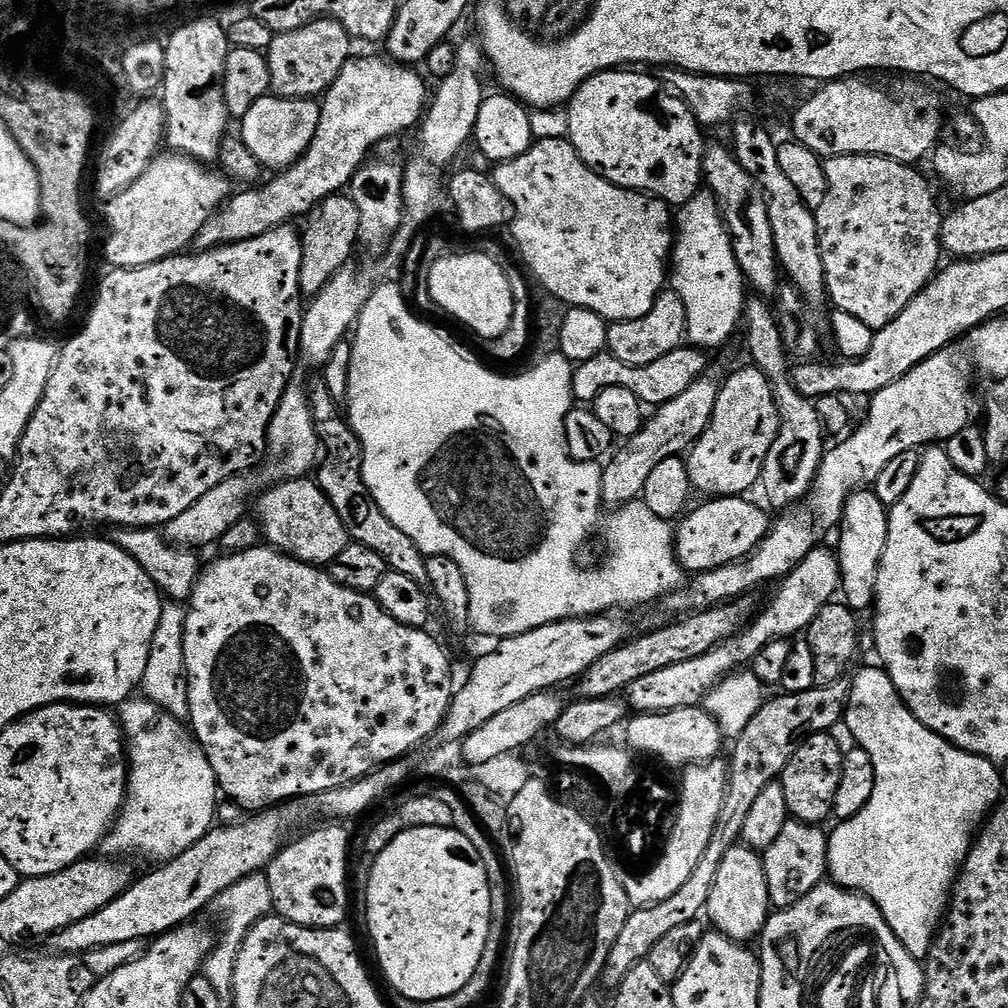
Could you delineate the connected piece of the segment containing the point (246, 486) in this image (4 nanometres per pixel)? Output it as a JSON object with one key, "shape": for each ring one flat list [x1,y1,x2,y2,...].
{"shape":[[299,382,289,384,287,390,282,394,282,398,276,407,274,418,268,427,268,447,266,455,261,459,255,470,249,470,238,476,226,478,226,482,222,482,218,486,214,486,214,490,210,490,210,494,202,494,202,498,198,498,198,502,194,502,194,506,190,506,190,510,186,510,186,514,178,514,178,518,174,518,166,525,166,535,173,544,187,546,193,550,200,550,203,544,215,545,222,538,222,534,226,534,226,530,230,530,230,526,234,526,234,522,245,519,248,508,248,499,252,495,263,493,265,490,284,483,285,480,298,480,309,475,308,472,317,467,318,461,322,456,322,445,320,443,320,432,316,428,316,419,312,413,312,401,310,392,307,387,303,388]]}

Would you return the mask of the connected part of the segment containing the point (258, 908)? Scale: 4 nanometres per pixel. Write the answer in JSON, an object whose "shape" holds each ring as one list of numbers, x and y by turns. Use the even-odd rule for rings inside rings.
{"shape":[[255,872,242,878,237,884,227,888,214,902,214,908,228,917,224,920,224,929,220,934,218,932,218,939,215,941,212,953,206,957,202,965,202,972,210,978,210,982,214,982,214,990,218,990,218,994,225,1002,231,1001,234,996,232,991,234,970,238,962,238,954,242,950,242,942,258,921,273,915,273,902,274,894,270,894,270,882,264,872]]}

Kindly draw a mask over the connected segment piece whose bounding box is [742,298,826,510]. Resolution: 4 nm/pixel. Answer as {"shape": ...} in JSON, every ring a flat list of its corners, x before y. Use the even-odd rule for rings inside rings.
{"shape":[[749,299,745,303,742,317,746,328,748,324,748,352,752,355,751,363,759,368,770,382,780,415,780,432,774,438,774,446,770,446,770,454,766,454,764,469,760,471,760,484,768,495,769,502,780,508,779,510,784,510,803,501,811,490,812,483,816,481,826,451,826,429,815,403,803,396,792,384,790,357,784,349,784,343,780,341,780,329,773,305,767,299,755,299]]}

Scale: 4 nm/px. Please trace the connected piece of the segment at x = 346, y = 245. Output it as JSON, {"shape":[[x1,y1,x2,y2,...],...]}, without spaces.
{"shape":[[337,194,323,200,311,213,307,221,308,229,303,229,302,266,300,267,300,294,313,298,330,283,334,274,349,267,352,251,358,248,360,238,360,211,351,195]]}

